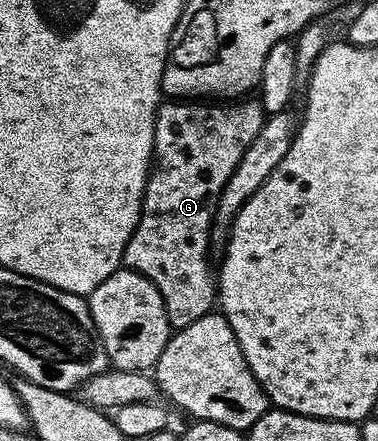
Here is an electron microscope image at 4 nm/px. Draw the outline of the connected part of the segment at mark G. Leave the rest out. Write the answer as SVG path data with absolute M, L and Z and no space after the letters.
M166 99L158 106L158 114L154 120L153 160L156 164L146 182L146 194L142 197L142 214L136 223L130 242L126 245L126 250L122 256L122 265L147 277L156 287L156 291L160 291L162 302L166 308L166 318L170 320L171 330L174 331L188 327L188 323L196 323L196 319L211 312L216 305L216 273L215 270L210 270L210 260L212 260L210 229L214 225L214 212L218 206L220 191L224 191L228 178L232 176L232 171L236 171L236 163L240 163L240 159L244 159L244 151L248 151L248 143L252 143L252 139L256 139L256 135L260 135L260 127L266 123L268 116L266 110L262 108L261 100L246 100L250 99L238 99L233 103L207 103L202 99Z

